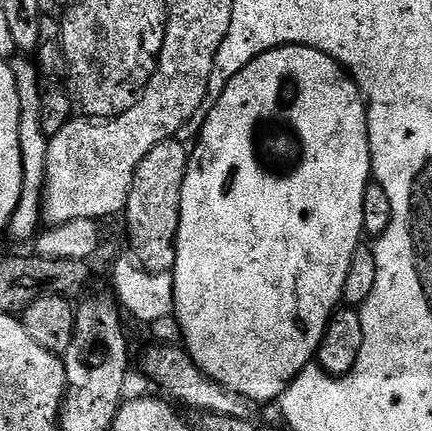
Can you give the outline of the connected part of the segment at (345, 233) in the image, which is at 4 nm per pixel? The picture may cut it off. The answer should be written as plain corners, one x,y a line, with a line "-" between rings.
276,47
255,57
223,89
219,101
208,108
201,133
192,148
189,168
181,186
181,216
177,230
177,256
173,276
173,309
181,326
183,346
189,355
219,385
241,395
250,404
280,400
289,382
308,363
314,362
329,318
342,302
343,281
351,269
351,257
363,243
363,197
371,182
373,162
369,152
369,112
360,89
344,67
314,47

